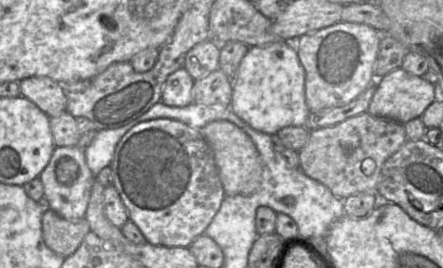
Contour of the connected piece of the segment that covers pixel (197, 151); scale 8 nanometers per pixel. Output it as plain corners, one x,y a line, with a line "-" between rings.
157,118
134,126
117,144
110,168
113,172
113,185
117,189
122,202
128,211
128,218
137,225
147,242
152,245
188,248
197,237
204,234
206,228
210,225
218,212
225,197
214,154
209,143
206,141
201,131
193,129
178,120

